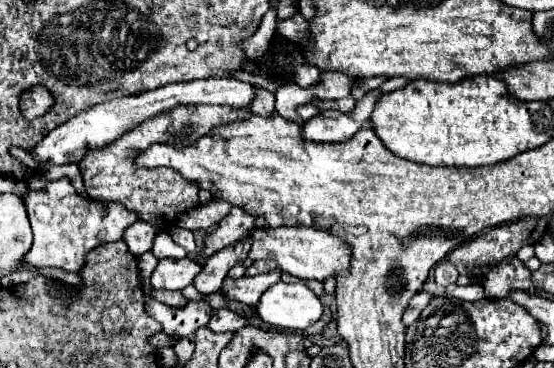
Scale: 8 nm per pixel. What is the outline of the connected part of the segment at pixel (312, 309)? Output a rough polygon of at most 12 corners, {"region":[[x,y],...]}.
{"region":[[278,281],[256,311],[274,327],[304,331],[322,303],[302,281]]}

